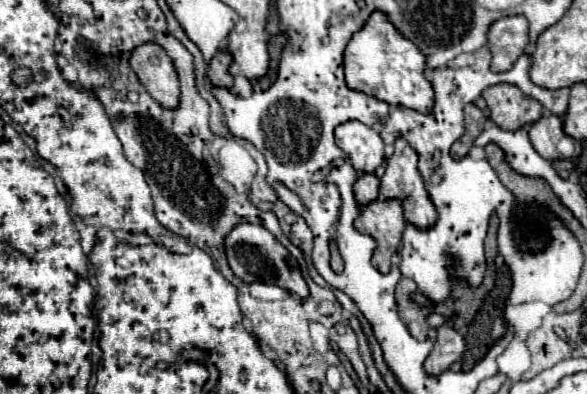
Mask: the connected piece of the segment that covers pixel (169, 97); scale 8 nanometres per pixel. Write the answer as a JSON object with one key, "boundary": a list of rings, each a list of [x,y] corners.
{"boundary":[[[144,44],[138,46],[132,52],[130,64],[134,72],[138,72],[138,78],[154,96],[154,100],[162,108],[178,108],[180,100],[180,80],[176,74],[176,68],[166,54],[166,50],[158,44]]]}

